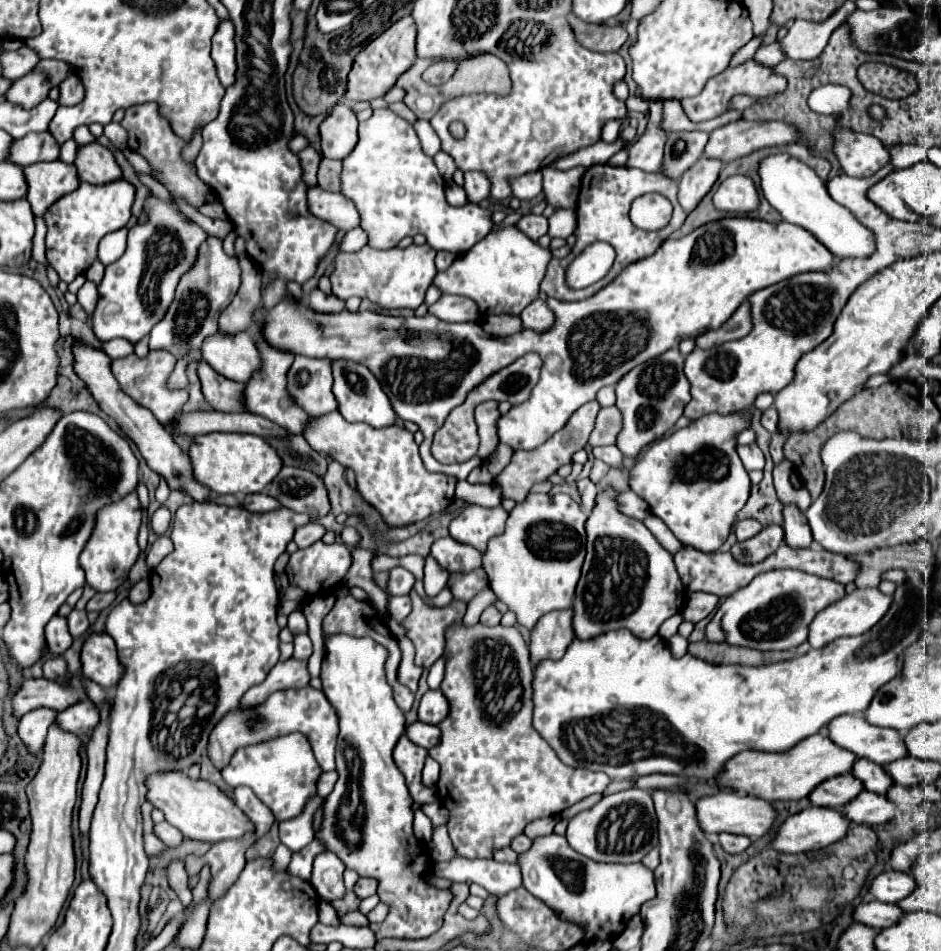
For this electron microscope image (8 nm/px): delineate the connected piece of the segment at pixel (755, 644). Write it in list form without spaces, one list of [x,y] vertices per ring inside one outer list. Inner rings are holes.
[[[769,570],[757,574],[745,588],[727,596],[707,624],[707,642],[767,650],[791,650],[807,640],[813,616],[845,596],[845,586],[835,580],[811,576],[801,570]]]

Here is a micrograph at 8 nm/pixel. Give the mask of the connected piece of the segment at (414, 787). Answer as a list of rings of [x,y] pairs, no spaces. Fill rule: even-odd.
[[[405,736],[399,738],[399,742],[393,750],[395,764],[405,776],[411,798],[419,804],[439,801],[437,789],[435,791],[434,787],[425,787],[422,783],[423,764],[425,764],[427,756],[429,756],[429,752],[425,748],[419,748],[417,744],[409,742],[409,738],[405,738]]]

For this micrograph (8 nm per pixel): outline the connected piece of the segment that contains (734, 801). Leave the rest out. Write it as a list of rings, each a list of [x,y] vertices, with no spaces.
[[[719,792],[715,796],[705,796],[695,802],[697,808],[697,820],[705,832],[731,832],[731,834],[743,834],[749,838],[761,838],[769,834],[777,820],[777,810],[771,802],[755,796],[739,796],[739,794],[725,794]]]

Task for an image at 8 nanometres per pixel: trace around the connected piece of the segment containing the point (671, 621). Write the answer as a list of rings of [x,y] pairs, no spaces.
[[[675,614],[675,616],[667,618],[667,620],[661,624],[661,628],[659,628],[659,636],[661,636],[663,640],[669,640],[669,638],[677,632],[677,628],[679,628],[681,622],[683,622],[681,614]]]

